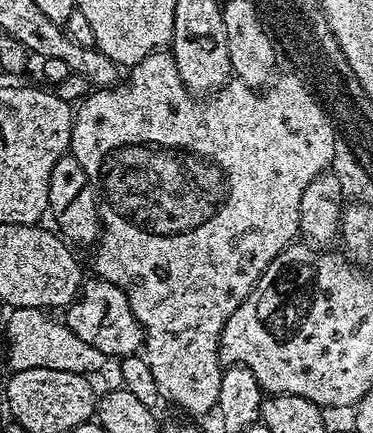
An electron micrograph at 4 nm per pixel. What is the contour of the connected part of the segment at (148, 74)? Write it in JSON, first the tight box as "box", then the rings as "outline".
{"box":[70,49,338,415],"outline":[[[161,49],[150,53],[142,61],[138,61],[127,72],[126,81],[121,81],[115,87],[102,87],[93,90],[84,96],[82,102],[75,108],[74,118],[72,120],[72,145],[70,153],[78,161],[78,165],[82,165],[82,169],[86,169],[86,177],[90,181],[90,185],[96,194],[96,204],[98,205],[98,213],[100,214],[100,226],[102,228],[98,242],[95,244],[96,260],[93,261],[92,267],[99,278],[110,281],[114,285],[118,285],[118,289],[122,289],[126,293],[126,297],[130,301],[130,309],[134,313],[134,317],[138,321],[138,325],[144,331],[144,342],[142,344],[142,354],[144,359],[150,365],[150,373],[154,373],[154,385],[158,385],[161,400],[173,403],[176,407],[181,407],[188,415],[208,415],[216,411],[216,402],[218,401],[218,393],[222,385],[222,364],[220,361],[220,334],[226,325],[226,321],[230,317],[230,313],[234,313],[234,309],[238,309],[238,305],[242,305],[242,301],[246,301],[246,297],[254,289],[254,285],[258,281],[258,277],[262,277],[262,273],[266,269],[266,265],[270,265],[270,261],[274,261],[274,257],[278,257],[278,253],[282,253],[297,238],[299,227],[299,202],[302,199],[302,193],[306,187],[319,175],[327,172],[332,167],[332,158],[336,155],[336,141],[338,143],[338,131],[334,126],[328,112],[321,104],[310,101],[309,94],[302,89],[301,80],[296,77],[280,77],[275,80],[263,93],[257,93],[251,87],[236,85],[233,91],[229,89],[221,89],[207,97],[193,95],[186,89],[186,85],[182,81],[182,77],[178,77],[178,65],[174,65],[174,57],[171,50]]]}

